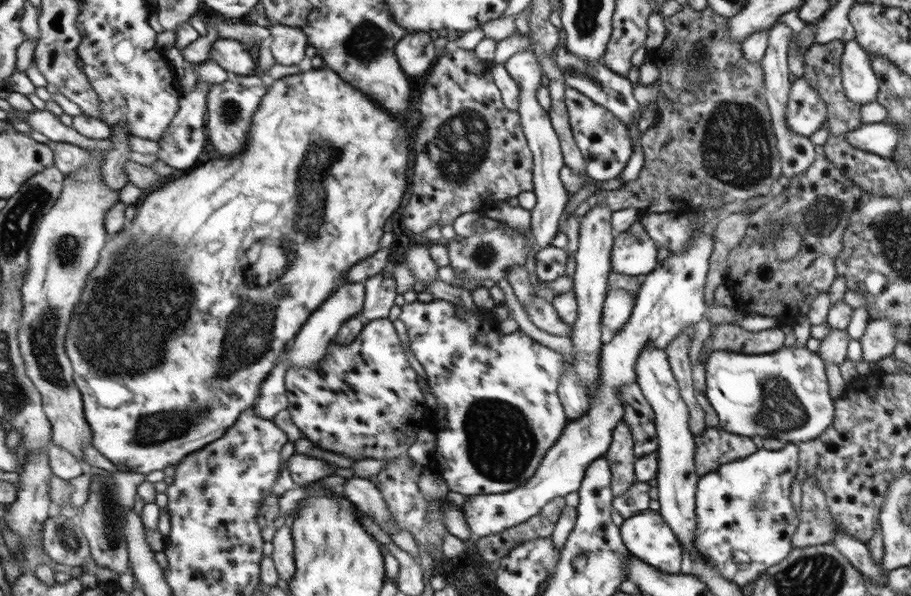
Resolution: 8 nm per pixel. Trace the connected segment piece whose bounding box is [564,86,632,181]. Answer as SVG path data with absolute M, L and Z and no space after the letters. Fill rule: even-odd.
M566 86L566 90L564 90L564 102L567 108L567 112L569 115L569 124L571 127L571 131L574 137L574 140L580 149L580 152L582 153L582 156L584 156L584 162L586 162L586 173L590 178L593 178L593 180L612 180L612 178L618 177L618 174L624 170L624 166L626 166L626 162L628 162L628 158L630 158L630 154L632 154L632 148L630 148L630 138L628 138L628 134L626 134L626 126L623 126L620 123L620 120L617 120L608 110L607 108L604 108L604 105L596 104L596 101L593 101L591 97L584 96L584 93L580 92L579 89L570 88L570 86Z

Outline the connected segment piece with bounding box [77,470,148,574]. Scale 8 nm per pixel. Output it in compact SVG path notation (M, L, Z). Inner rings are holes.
M98 470L98 474L91 474L89 500L80 509L77 521L84 528L97 564L120 573L130 571L131 554L127 536L127 519L130 510L138 500L139 489L147 482L146 474L129 471L108 472Z

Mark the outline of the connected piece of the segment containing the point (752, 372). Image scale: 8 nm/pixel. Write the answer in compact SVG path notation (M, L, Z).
M788 346L788 348L781 348L778 352L773 353L739 353L732 351L712 351L707 358L707 362L704 362L704 366L707 369L707 396L710 400L710 404L716 410L720 418L720 428L726 432L732 434L738 434L738 436L746 436L754 440L756 436L760 436L763 439L772 438L780 440L783 443L798 443L806 442L808 440L818 439L824 431L830 427L835 420L834 416L834 400L830 396L830 388L828 388L828 380L826 380L826 372L824 372L824 364L822 364L822 358L818 358L818 354L811 352L805 346Z

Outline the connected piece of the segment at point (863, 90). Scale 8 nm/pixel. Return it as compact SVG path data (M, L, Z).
M849 41L843 51L842 80L844 92L852 102L868 104L876 100L879 84L864 47Z

